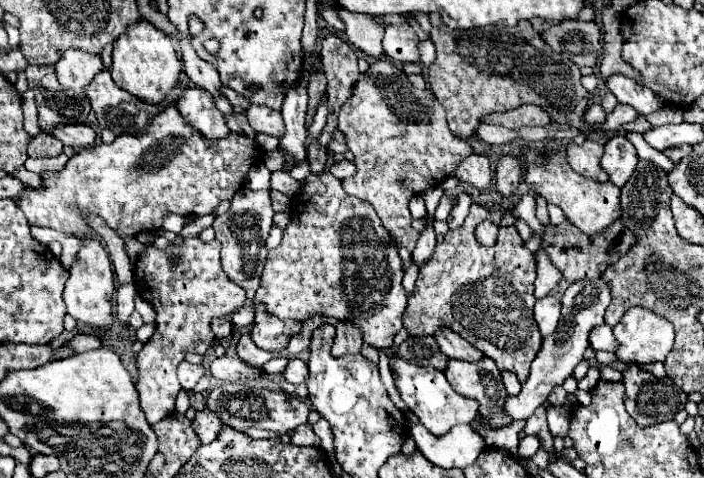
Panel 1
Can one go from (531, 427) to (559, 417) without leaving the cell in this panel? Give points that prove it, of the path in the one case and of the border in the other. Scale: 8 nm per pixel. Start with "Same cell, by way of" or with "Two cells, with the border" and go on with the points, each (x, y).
Two cells, with the border (547, 409), (547, 421), (549, 424), (550, 432), (553, 434), (553, 437)

